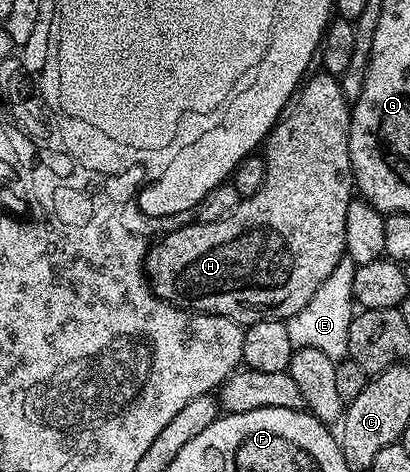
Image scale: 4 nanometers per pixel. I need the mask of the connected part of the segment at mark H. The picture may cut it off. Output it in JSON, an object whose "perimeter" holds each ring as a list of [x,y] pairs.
{"perimeter":[[[326,72],[318,73],[312,73],[295,91],[294,96],[285,104],[278,122],[267,135],[265,145],[261,150],[261,157],[265,162],[265,180],[258,192],[251,198],[243,198],[238,208],[229,212],[221,220],[216,222],[192,221],[192,226],[183,226],[180,230],[165,235],[156,246],[154,243],[153,248],[148,249],[145,273],[152,294],[156,294],[157,297],[165,300],[171,306],[178,306],[181,310],[189,310],[197,314],[216,314],[240,324],[250,324],[260,322],[263,318],[286,320],[293,317],[297,312],[301,312],[301,308],[305,308],[305,304],[309,304],[313,292],[317,292],[317,288],[321,288],[321,284],[325,284],[329,272],[333,272],[335,265],[345,256],[347,248],[345,244],[345,212],[349,212],[349,204],[353,201],[355,173],[351,170],[351,153],[349,152],[351,106],[343,94],[340,79],[336,75]]]}

